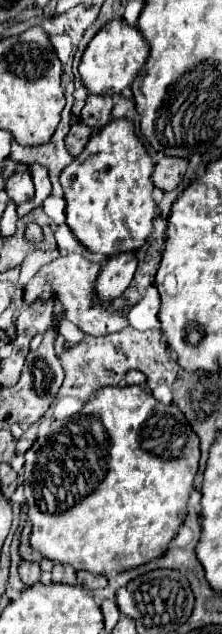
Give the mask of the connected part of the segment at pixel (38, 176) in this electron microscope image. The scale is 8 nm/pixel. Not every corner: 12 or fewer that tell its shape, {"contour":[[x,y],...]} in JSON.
{"contour":[[40,164],[30,166],[36,194],[18,204],[18,216],[42,206],[52,192],[50,176]]}

